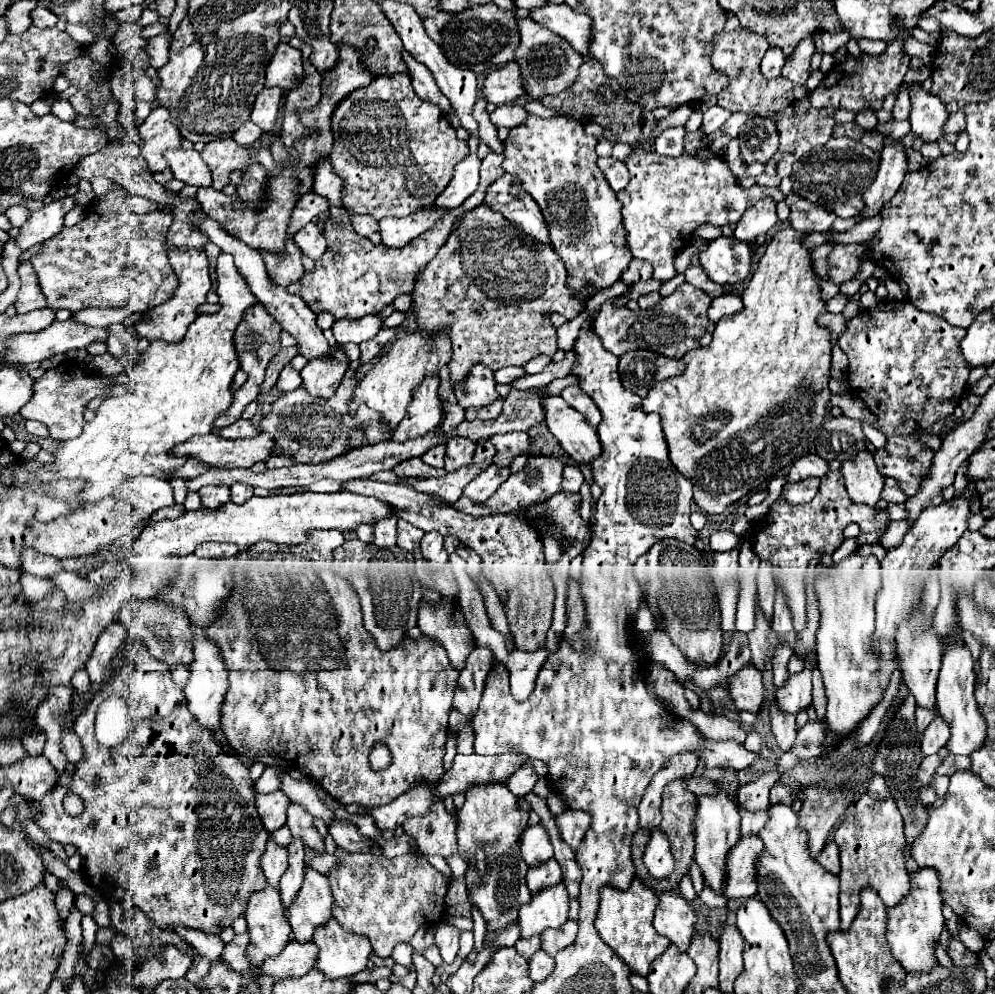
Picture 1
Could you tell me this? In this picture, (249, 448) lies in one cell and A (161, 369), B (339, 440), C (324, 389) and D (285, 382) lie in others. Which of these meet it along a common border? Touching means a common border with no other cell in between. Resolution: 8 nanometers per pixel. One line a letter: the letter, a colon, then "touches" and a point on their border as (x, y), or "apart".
A: touches (171, 449)
B: touches (273, 442)
C: apart
D: apart

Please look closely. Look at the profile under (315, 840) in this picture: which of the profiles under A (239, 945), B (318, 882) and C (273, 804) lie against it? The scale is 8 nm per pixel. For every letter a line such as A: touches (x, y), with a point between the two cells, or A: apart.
A: apart
B: apart
C: touches (286, 812)

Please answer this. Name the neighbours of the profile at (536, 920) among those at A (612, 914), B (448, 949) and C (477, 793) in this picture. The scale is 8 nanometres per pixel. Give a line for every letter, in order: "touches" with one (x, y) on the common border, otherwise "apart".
A: apart
B: apart
C: touches (522, 906)

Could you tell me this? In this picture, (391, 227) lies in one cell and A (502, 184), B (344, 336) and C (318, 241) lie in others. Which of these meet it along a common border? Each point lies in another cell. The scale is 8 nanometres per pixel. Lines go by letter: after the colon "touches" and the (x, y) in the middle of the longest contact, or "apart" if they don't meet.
A: apart
B: apart
C: apart

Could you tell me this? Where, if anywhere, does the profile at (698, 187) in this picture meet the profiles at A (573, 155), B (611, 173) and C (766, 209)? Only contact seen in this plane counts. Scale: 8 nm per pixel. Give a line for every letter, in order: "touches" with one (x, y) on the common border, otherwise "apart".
A: touches (624, 225)
B: touches (629, 177)
C: touches (755, 203)

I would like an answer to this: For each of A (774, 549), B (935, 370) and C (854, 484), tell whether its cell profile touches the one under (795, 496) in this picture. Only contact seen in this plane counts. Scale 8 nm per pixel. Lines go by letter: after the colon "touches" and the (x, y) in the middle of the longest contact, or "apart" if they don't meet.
A: touches (803, 503)
B: apart
C: apart

